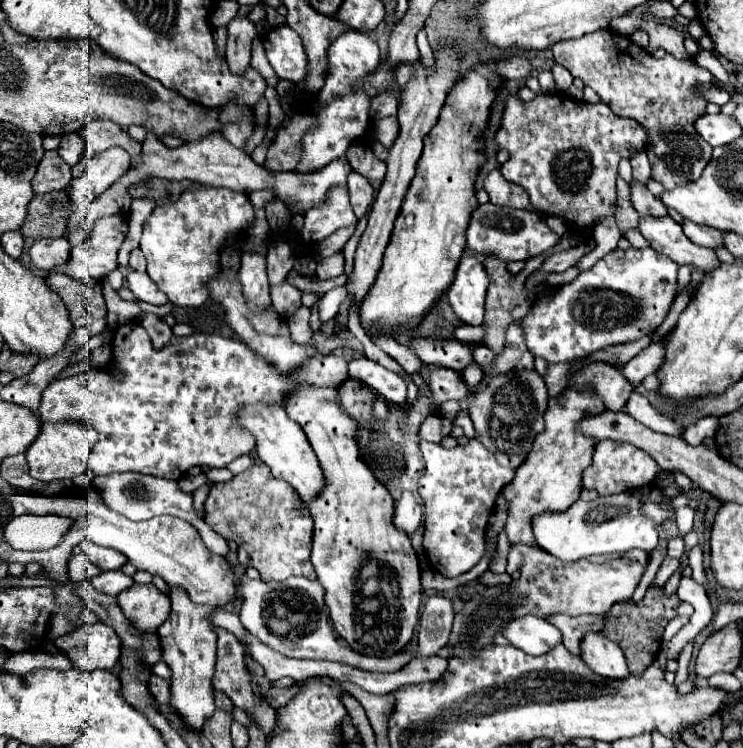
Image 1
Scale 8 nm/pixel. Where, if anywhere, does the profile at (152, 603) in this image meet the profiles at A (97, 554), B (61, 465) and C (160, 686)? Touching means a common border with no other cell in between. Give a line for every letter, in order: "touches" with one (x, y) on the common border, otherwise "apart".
A: apart
B: apart
C: apart

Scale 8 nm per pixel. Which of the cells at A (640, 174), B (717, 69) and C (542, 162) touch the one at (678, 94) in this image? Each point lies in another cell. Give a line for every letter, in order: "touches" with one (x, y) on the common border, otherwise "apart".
A: touches (649, 163)
B: touches (705, 68)
C: touches (629, 118)

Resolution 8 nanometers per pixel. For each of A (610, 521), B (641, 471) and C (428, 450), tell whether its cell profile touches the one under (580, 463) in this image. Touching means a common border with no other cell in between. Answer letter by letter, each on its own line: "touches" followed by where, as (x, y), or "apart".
A: touches (544, 512)
B: touches (589, 465)
C: touches (510, 480)

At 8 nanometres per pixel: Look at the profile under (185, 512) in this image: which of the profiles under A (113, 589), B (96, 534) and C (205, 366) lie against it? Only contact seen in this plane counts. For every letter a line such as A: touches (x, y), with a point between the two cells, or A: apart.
A: apart
B: touches (158, 515)
C: touches (139, 473)

